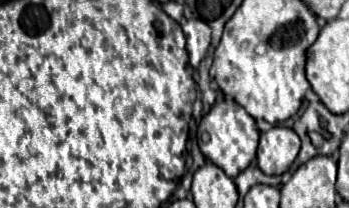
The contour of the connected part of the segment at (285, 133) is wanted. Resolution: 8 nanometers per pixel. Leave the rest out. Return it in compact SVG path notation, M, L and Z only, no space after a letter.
M275 126L260 134L257 150L257 166L265 174L283 174L301 148L299 136L287 126Z

